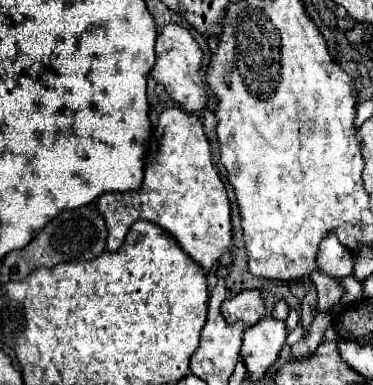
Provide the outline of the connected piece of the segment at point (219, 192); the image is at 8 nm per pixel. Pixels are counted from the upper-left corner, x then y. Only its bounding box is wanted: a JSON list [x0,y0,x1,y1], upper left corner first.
[97,106,233,272]

